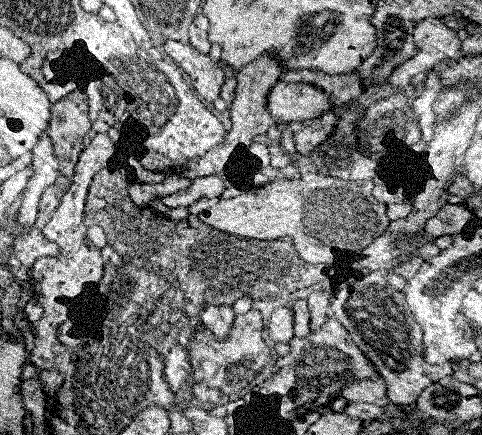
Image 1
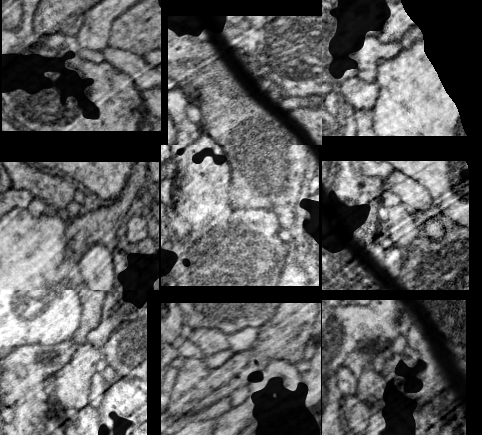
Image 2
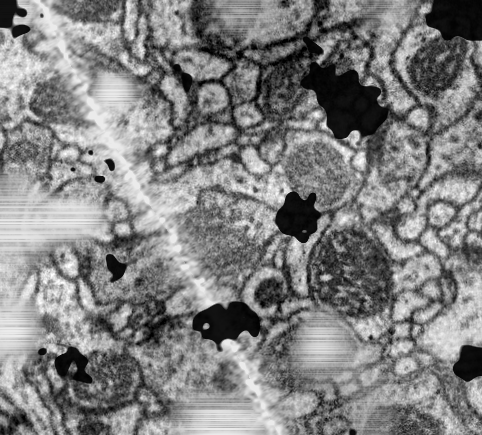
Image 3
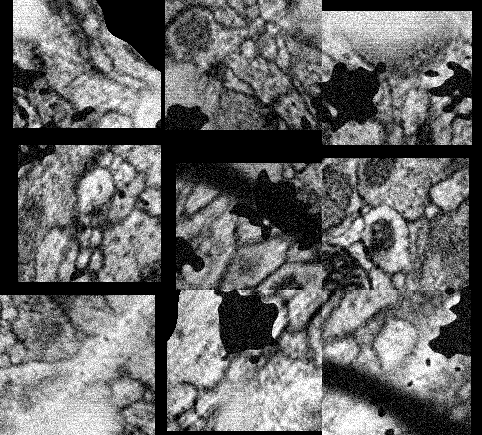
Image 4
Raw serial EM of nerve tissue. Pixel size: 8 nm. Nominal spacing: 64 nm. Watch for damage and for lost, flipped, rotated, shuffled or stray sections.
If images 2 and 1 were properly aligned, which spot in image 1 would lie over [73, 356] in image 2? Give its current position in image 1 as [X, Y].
[398, 53]

